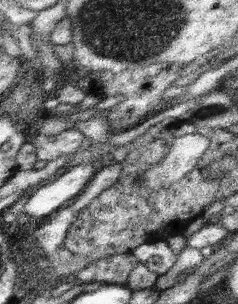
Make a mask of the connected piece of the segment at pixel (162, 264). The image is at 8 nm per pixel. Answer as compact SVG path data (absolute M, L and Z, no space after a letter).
M167 240L140 244L131 252L133 256L137 257L137 262L147 265L149 271L159 276L172 271L178 258L171 250Z

